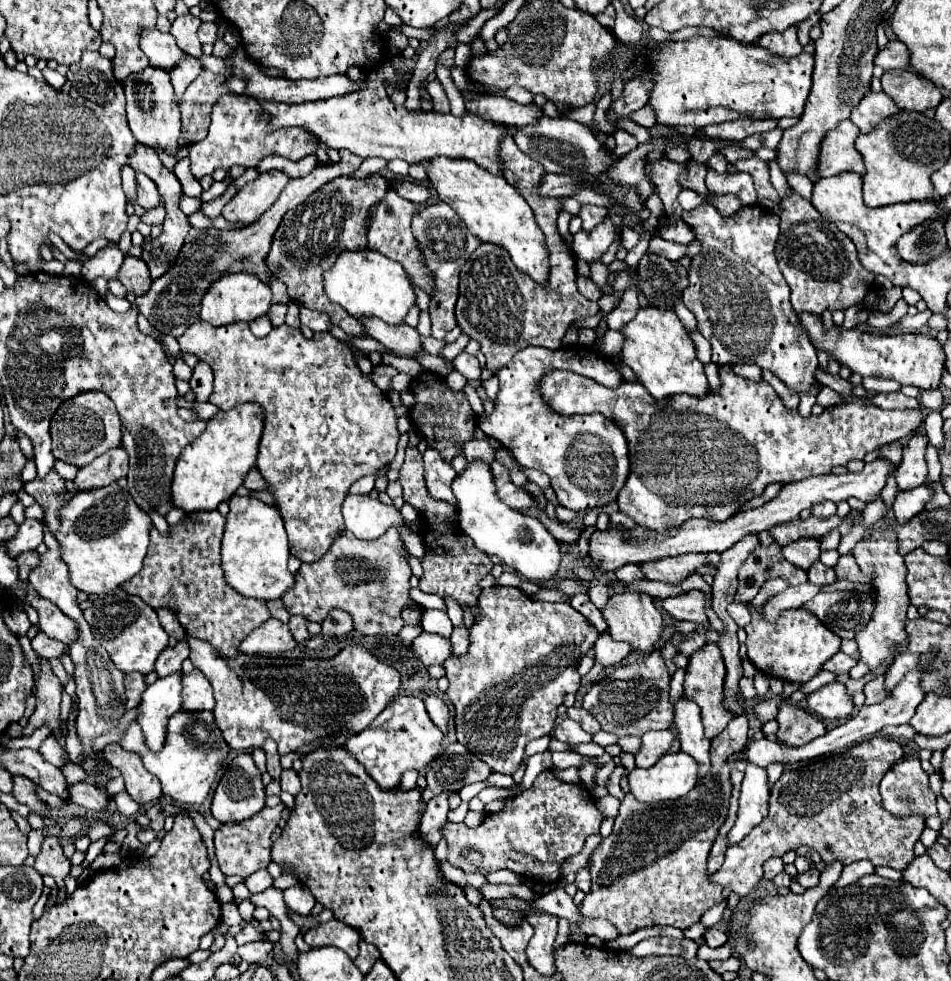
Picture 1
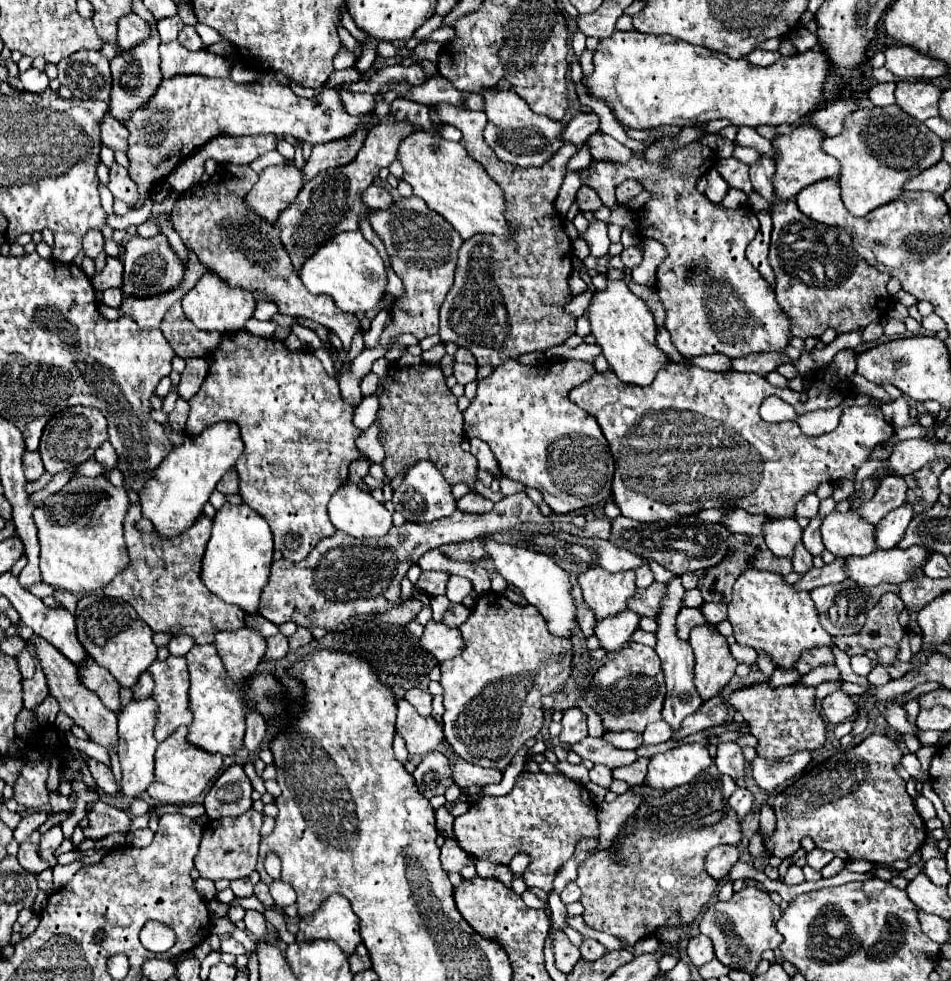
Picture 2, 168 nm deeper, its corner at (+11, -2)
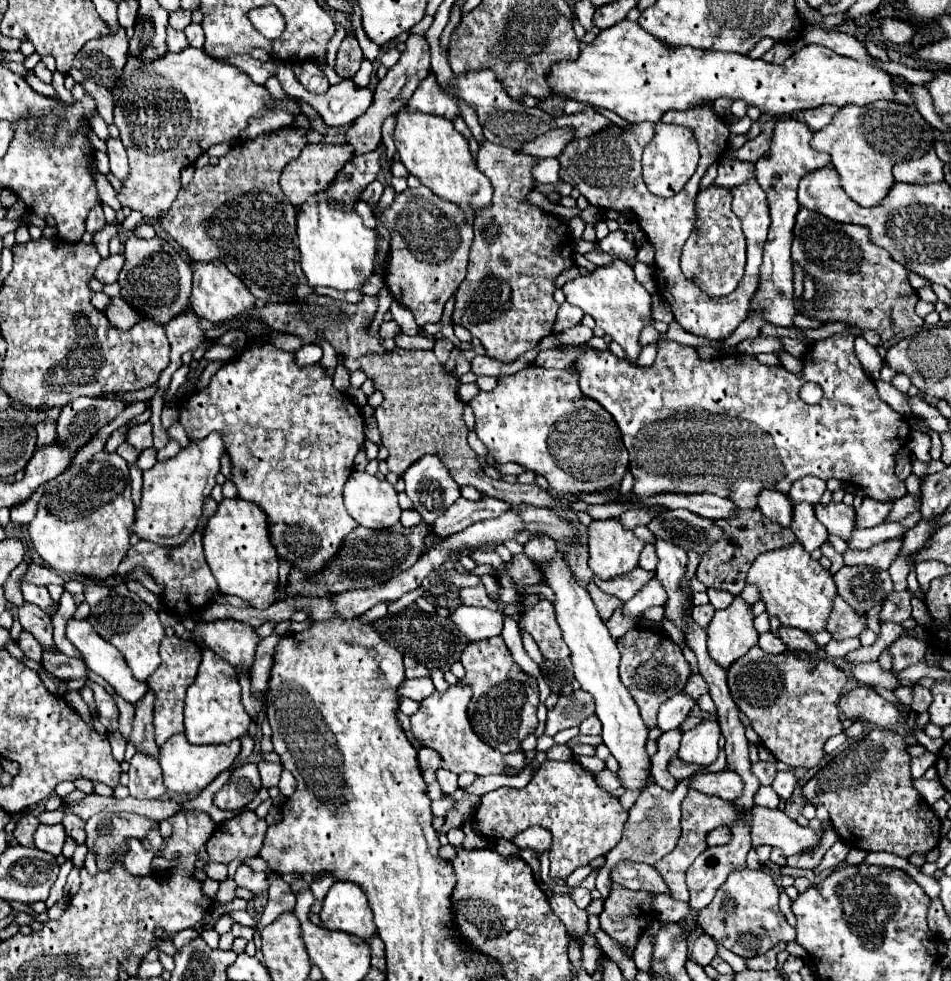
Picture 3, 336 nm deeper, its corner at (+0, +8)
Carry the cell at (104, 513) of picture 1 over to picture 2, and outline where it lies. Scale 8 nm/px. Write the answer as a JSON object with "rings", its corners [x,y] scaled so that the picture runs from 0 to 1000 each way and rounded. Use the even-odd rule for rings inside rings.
{"rings":[[[83,486],[49,507],[35,523],[43,554],[45,594],[68,600],[81,609],[106,602],[123,584],[136,578],[129,549],[129,529],[136,521],[129,496],[119,496],[110,486]]]}

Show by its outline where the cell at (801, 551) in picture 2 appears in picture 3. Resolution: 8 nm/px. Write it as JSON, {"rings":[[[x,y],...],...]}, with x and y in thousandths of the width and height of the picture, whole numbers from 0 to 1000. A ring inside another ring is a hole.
{"rings":[[[833,513],[833,535],[831,535],[831,539],[843,551],[843,556],[850,564],[862,560],[871,547],[871,541],[856,527],[852,513]]]}

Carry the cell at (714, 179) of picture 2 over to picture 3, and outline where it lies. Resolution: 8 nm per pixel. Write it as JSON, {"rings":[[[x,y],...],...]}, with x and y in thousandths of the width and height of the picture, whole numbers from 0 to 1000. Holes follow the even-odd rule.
{"rings":[[[744,191],[732,201],[732,231],[717,254],[717,278],[730,286],[740,299],[749,303],[761,303],[774,295],[774,286],[782,280],[784,270],[784,244],[778,223],[768,213],[770,199],[761,191]]]}

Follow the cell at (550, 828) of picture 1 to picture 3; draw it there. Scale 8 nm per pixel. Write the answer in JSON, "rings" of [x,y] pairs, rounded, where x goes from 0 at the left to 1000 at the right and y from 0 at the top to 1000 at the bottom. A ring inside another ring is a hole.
{"rings":[[[599,774],[572,776],[551,804],[526,802],[507,810],[507,819],[498,833],[507,851],[515,855],[538,855],[559,841],[576,845],[580,849],[578,894],[597,896],[601,888],[648,863],[654,855],[660,829],[654,825],[650,812],[631,804],[625,790],[608,776]]]}

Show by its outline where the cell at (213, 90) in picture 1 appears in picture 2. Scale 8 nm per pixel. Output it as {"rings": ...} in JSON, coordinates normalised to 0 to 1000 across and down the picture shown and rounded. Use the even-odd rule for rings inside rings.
{"rings":[[[279,76],[274,83],[270,85],[258,85],[258,87],[249,87],[241,81],[220,81],[220,78],[184,78],[182,83],[169,83],[169,89],[165,91],[165,97],[161,99],[161,103],[157,103],[157,107],[152,111],[146,111],[138,121],[136,127],[131,127],[136,131],[136,178],[140,180],[140,185],[144,185],[146,189],[146,197],[148,197],[148,205],[146,209],[152,205],[155,195],[165,187],[171,185],[176,180],[178,174],[182,174],[182,170],[186,170],[192,160],[199,160],[199,156],[203,156],[205,152],[209,152],[209,148],[213,148],[216,144],[220,144],[222,140],[226,140],[228,136],[241,136],[241,138],[274,138],[274,136],[289,136],[289,138],[308,138],[310,142],[325,146],[325,148],[335,148],[335,146],[346,146],[352,142],[363,142],[369,140],[371,136],[386,131],[390,134],[396,125],[401,123],[428,123],[434,127],[434,136],[438,134],[449,134],[455,140],[462,140],[462,129],[453,123],[451,117],[451,109],[436,105],[436,103],[424,103],[422,105],[422,113],[409,113],[403,119],[396,117],[367,117],[363,113],[363,107],[359,105],[356,97],[352,91],[344,91],[340,95],[335,95],[331,101],[319,101],[312,99],[306,89],[295,87],[287,76]]]}

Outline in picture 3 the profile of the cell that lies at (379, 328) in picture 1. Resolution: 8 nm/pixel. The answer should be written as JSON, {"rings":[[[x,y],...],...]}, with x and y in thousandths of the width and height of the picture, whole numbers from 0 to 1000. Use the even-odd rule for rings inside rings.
{"rings":[[[297,129],[263,144],[250,144],[231,160],[229,168],[206,172],[202,185],[189,193],[179,213],[166,219],[168,231],[202,266],[231,264],[269,305],[320,305],[328,299],[315,276],[311,252],[311,211],[294,193],[294,176],[322,150],[322,134]]]}

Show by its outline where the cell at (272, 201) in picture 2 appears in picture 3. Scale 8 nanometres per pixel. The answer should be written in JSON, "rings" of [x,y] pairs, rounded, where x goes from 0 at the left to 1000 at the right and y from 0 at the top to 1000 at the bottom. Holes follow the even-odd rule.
{"rings":[[[324,146],[320,150],[320,154],[315,156],[315,160],[311,164],[307,164],[294,178],[294,189],[297,189],[299,199],[307,205],[309,211],[315,211],[315,207],[320,207],[320,203],[324,199],[341,195],[353,182],[353,178],[360,174],[360,170],[364,166],[368,166],[370,158],[372,158],[372,152],[366,148],[345,148],[345,146],[328,148],[328,146]]]}

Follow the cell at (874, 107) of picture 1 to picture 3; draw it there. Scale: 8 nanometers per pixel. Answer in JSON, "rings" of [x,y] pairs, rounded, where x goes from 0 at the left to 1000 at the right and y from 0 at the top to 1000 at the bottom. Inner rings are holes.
{"rings":[[[864,107],[864,109],[856,109],[856,111],[850,111],[850,113],[843,113],[841,121],[845,125],[850,125],[850,129],[854,129],[854,134],[860,134],[860,131],[869,129],[875,123],[879,113],[881,111],[875,109],[875,107]]]}

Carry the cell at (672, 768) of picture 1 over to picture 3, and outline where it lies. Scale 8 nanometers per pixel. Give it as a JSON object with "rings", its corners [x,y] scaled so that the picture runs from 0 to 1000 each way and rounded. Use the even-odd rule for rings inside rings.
{"rings":[[[747,731],[717,749],[715,766],[713,766],[715,774],[721,778],[738,780],[738,782],[749,780],[757,764],[755,753],[757,753],[757,739],[751,731]]]}

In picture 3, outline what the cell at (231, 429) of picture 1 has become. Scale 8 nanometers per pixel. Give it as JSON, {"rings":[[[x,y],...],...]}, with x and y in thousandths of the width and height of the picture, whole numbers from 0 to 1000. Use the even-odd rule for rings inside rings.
{"rings":[[[223,441],[217,448],[202,450],[185,466],[172,472],[164,472],[160,478],[151,480],[149,509],[147,515],[143,517],[137,543],[147,549],[166,554],[170,558],[187,558],[196,554],[208,535],[215,509],[221,505],[221,501],[227,494],[225,486],[231,480],[233,462],[236,462],[236,452],[231,443]]]}

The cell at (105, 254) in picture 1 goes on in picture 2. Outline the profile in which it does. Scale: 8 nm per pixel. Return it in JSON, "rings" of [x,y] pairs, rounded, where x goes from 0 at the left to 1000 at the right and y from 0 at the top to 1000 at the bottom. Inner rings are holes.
{"rings":[[[98,235],[98,238],[91,238],[89,240],[89,246],[87,246],[87,256],[89,256],[89,260],[91,262],[96,262],[98,266],[110,256],[108,254],[108,240],[104,238],[104,235]]]}

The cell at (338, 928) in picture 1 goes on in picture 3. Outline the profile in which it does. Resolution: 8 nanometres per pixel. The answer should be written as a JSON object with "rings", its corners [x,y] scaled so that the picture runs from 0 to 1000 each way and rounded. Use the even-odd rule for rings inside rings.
{"rings":[[[353,898],[347,904],[336,929],[336,937],[345,947],[364,949],[383,957],[395,953],[387,916],[383,908],[368,898]]]}

